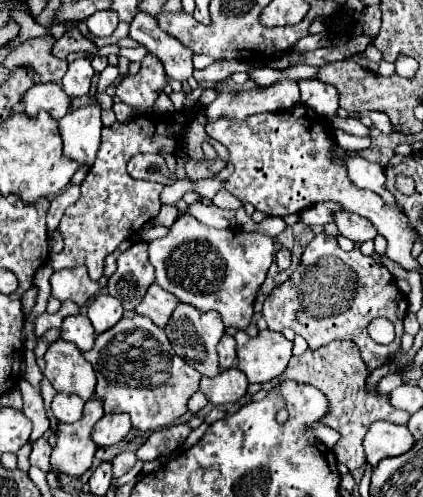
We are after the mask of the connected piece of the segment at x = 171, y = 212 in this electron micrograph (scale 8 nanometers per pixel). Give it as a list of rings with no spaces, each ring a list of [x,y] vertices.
[[[164,204],[160,214],[152,220],[152,224],[160,224],[160,226],[168,226],[170,228],[176,222],[176,218],[178,218],[178,208],[170,206],[170,204]]]

